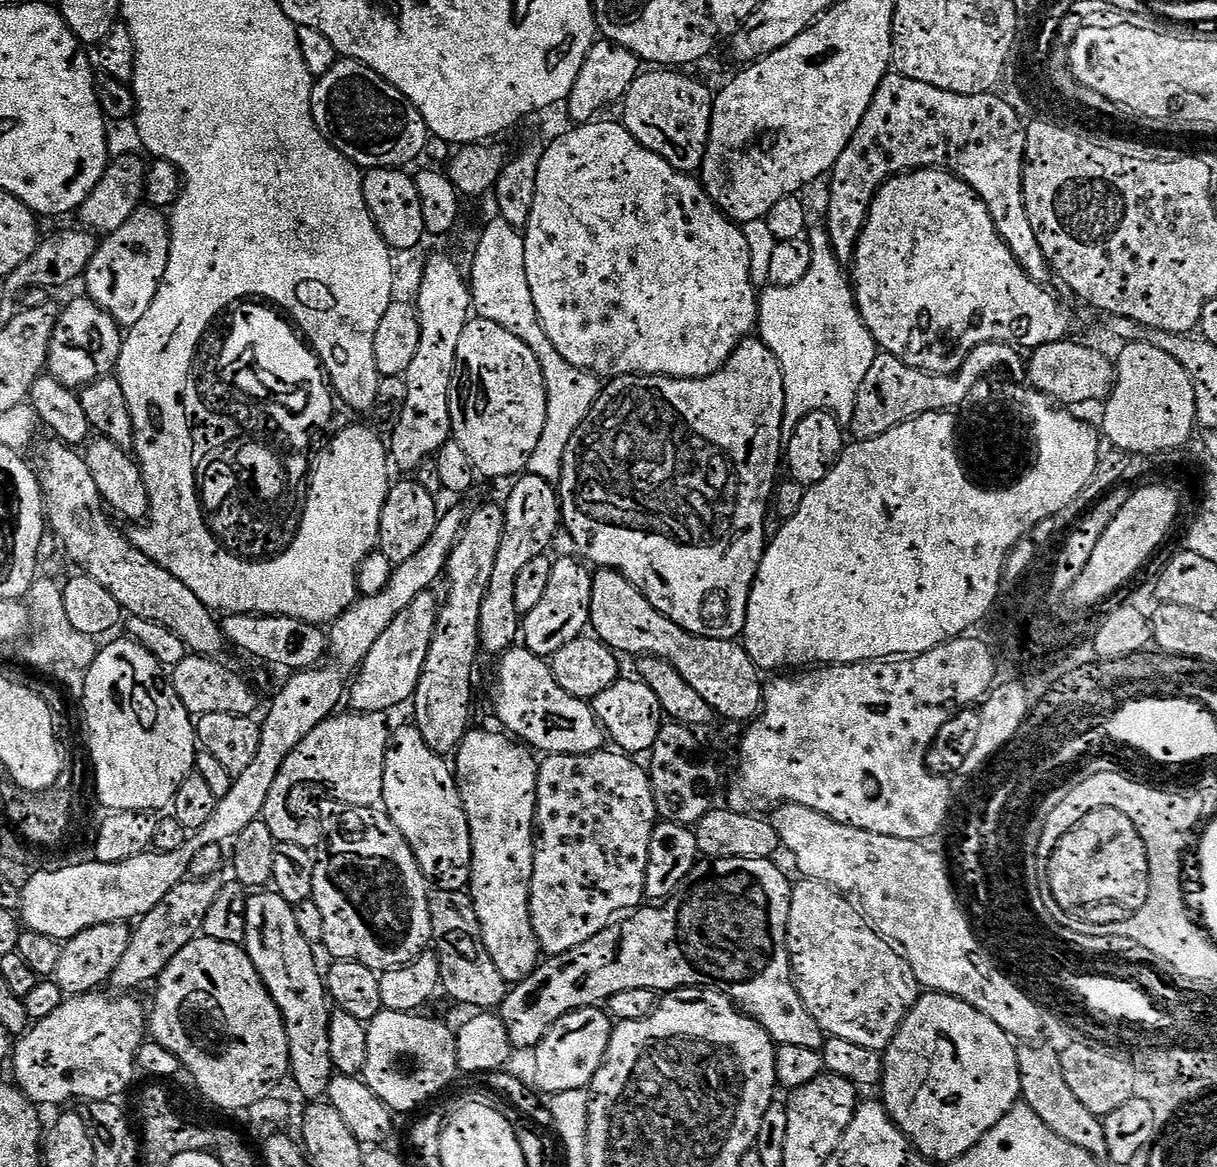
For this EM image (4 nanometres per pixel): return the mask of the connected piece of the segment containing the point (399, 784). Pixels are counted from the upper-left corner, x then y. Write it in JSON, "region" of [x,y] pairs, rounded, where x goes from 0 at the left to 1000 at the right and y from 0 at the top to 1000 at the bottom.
{"region":[[[335,619],[323,626],[316,650],[314,663],[315,695],[327,708],[330,718],[337,725],[343,742],[353,758],[358,757],[362,751],[355,747],[358,740],[365,744],[367,740],[375,740],[378,737],[378,729],[388,722],[385,699],[381,696],[381,688],[378,676],[375,674],[375,666],[364,647],[353,643],[343,626],[341,620]]]}

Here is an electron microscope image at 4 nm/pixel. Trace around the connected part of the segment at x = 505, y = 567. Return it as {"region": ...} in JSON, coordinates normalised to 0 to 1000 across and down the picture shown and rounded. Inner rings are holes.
{"region":[[[433,406],[428,407],[424,413],[417,425],[417,432],[413,433],[414,457],[409,468],[408,477],[406,478],[406,482],[412,482],[412,494],[421,494],[422,499],[433,482],[451,472],[449,470],[453,468],[457,455],[461,455],[462,452],[458,419],[445,410]]]}

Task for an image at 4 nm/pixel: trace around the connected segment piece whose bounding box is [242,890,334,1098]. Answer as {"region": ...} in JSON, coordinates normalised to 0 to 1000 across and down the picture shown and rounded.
{"region":[[[225,763],[208,763],[200,775],[202,792],[199,811],[230,866],[237,890],[238,925],[243,928],[248,938],[263,941],[269,937],[270,928],[274,921],[270,889],[271,858],[264,830],[263,833],[260,830],[256,809],[250,803],[243,781],[244,779]]]}

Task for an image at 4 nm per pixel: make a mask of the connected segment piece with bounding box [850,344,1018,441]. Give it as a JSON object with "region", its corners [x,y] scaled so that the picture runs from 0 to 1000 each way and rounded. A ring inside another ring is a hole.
{"region":[[[804,295],[799,302],[781,317],[760,317],[749,315],[745,308],[739,308],[728,301],[718,307],[708,331],[705,331],[703,343],[699,344],[700,370],[704,378],[717,377],[726,370],[731,369],[741,362],[749,360],[754,355],[776,353],[781,348],[787,348],[790,341],[797,338],[804,329],[813,325],[814,319],[825,315],[835,308],[836,299],[830,295]]]}

